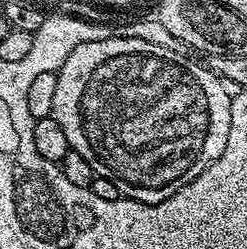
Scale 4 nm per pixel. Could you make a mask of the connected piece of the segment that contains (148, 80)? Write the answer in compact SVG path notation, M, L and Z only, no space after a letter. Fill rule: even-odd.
M107 37L103 41L87 41L75 49L63 61L60 71L57 72L57 84L55 85L55 105L51 118L59 121L69 142L69 149L84 157L87 165L91 165L94 176L99 179L111 181L115 189L126 199L134 199L140 203L163 203L167 197L179 193L183 185L195 181L207 165L211 165L227 149L227 133L231 133L231 91L218 76L209 70L204 62L196 63L185 55L173 51L172 46L151 45L151 41L139 41L139 37Z

